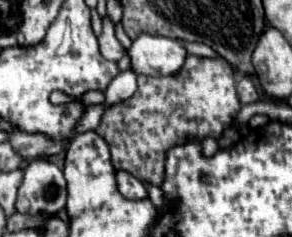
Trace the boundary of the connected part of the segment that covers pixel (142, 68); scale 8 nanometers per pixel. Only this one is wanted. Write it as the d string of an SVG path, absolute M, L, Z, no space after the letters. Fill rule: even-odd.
M139 34L127 50L127 56L135 74L171 76L183 66L185 48L173 38Z

